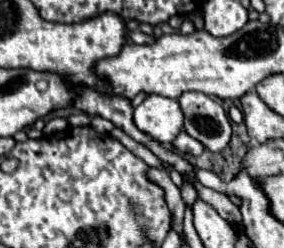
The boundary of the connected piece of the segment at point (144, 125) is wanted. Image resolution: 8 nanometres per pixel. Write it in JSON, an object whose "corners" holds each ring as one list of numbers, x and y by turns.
{"corners":[[148,95,134,109,134,123,160,143,172,143,184,131,184,113,180,103,162,95]]}

